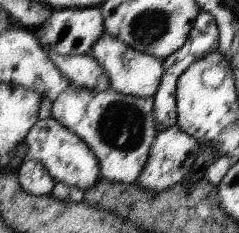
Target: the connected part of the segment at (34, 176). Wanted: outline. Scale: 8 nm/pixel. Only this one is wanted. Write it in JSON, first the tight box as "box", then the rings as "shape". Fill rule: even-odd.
{"box":[16,158,57,196],"shape":[[[25,158],[21,167],[16,171],[20,186],[36,196],[51,195],[57,183],[47,167],[35,159]]]}

